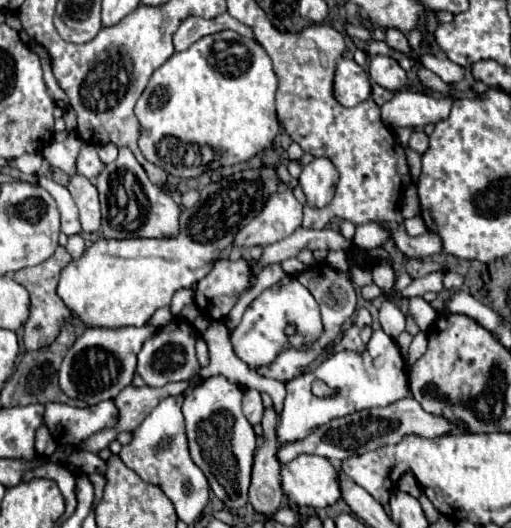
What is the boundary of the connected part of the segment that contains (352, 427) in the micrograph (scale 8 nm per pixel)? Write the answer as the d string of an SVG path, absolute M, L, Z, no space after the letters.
M407 396L407 398L401 398L399 402L393 402L391 406L359 410L355 414L347 414L343 418L335 418L327 422L327 426L317 426L315 430L311 430L307 438L299 442L289 442L287 446L279 446L277 458L279 458L279 464L287 464L299 454L317 454L317 456L341 462L355 454L365 454L369 450L377 450L387 444L397 444L401 442L405 434L419 434L423 438L435 438L435 436L447 434L449 430L451 430L451 424L445 418L427 414L417 400Z

